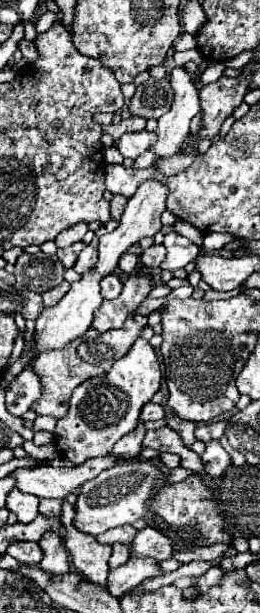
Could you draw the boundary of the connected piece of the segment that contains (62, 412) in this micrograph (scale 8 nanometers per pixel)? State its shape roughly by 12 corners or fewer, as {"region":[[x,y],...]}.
{"region":[[76,342],[34,358],[42,394],[32,410],[64,418],[76,386],[104,370]]}

